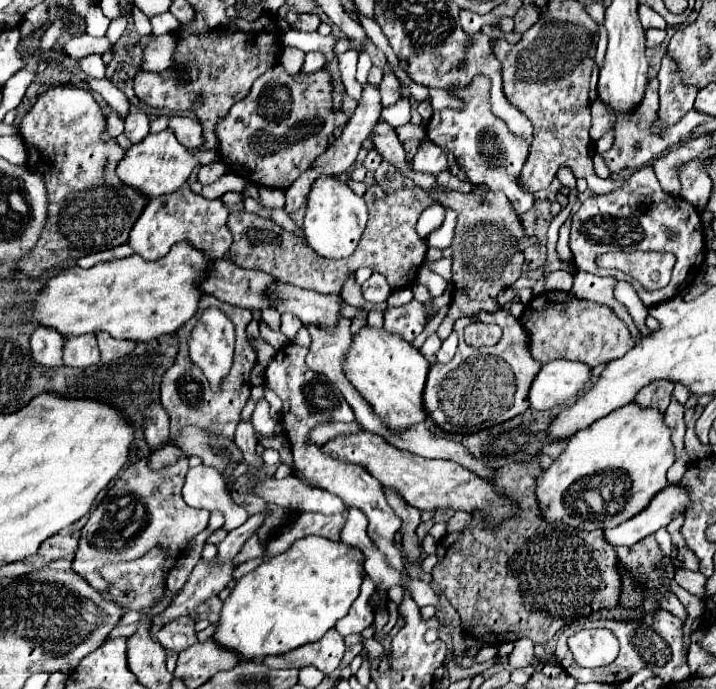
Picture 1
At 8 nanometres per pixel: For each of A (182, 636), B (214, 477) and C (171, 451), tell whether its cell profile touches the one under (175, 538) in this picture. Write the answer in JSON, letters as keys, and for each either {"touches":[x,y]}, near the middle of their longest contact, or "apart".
{"A":"apart","B":{"touches":[185,500]},"C":{"touches":[164,467]}}

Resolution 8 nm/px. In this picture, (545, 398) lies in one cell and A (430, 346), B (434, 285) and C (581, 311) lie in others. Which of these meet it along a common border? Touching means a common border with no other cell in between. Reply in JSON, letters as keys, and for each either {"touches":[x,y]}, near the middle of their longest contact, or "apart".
{"A":"apart","B":"apart","C":{"touches":[570,360]}}

